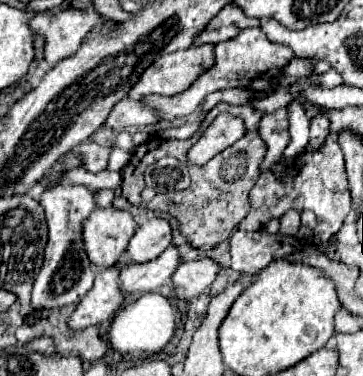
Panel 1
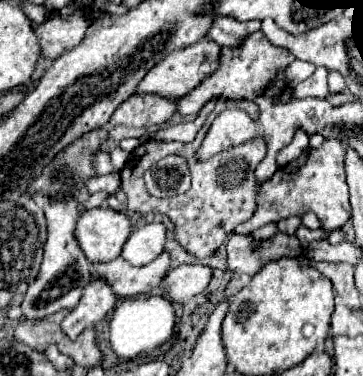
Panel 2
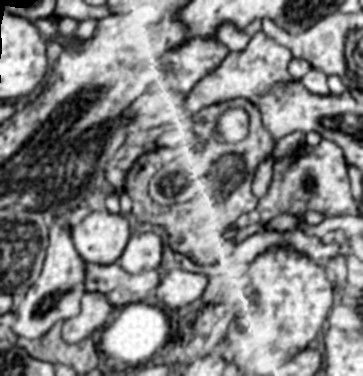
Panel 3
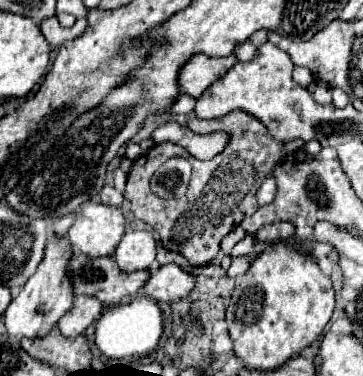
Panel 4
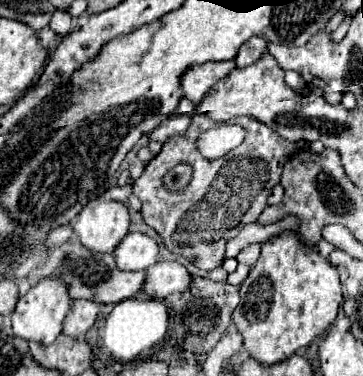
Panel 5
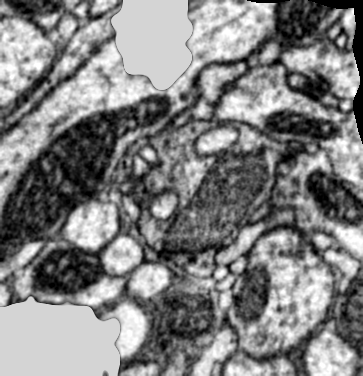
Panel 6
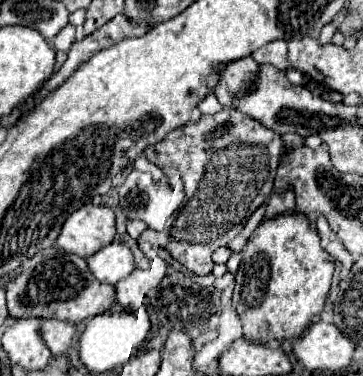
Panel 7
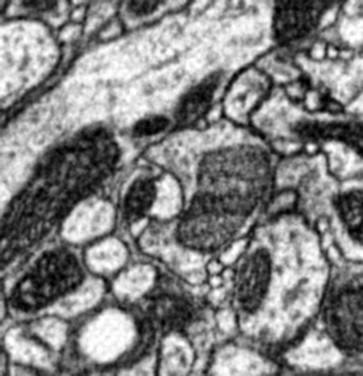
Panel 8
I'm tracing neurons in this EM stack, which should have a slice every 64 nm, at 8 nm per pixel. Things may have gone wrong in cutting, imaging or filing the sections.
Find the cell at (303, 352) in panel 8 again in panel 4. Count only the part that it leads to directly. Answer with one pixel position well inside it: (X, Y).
(345, 365)

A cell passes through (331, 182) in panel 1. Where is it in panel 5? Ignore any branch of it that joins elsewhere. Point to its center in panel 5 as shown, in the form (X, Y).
(317, 190)

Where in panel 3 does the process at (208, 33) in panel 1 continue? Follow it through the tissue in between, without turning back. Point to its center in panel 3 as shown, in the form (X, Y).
(234, 39)

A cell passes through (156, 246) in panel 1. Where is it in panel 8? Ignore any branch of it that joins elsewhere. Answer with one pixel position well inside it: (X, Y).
(106, 257)

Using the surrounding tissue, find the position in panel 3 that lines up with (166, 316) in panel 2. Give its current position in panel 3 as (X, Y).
(168, 321)

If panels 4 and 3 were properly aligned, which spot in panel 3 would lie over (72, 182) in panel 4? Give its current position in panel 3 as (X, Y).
(74, 187)

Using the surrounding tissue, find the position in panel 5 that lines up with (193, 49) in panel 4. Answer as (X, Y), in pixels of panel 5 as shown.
(186, 51)

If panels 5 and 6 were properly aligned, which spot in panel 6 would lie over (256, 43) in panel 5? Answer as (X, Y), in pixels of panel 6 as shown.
(263, 41)

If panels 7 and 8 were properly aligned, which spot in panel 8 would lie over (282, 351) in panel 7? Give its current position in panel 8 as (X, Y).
(280, 358)

